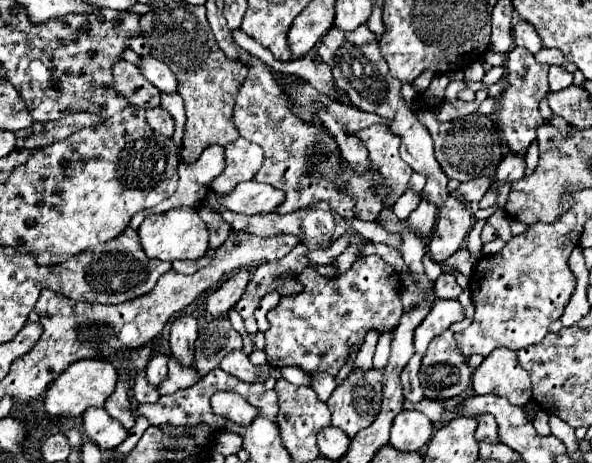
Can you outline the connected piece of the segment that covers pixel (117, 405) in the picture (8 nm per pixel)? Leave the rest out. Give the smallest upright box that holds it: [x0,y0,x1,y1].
[104,373,136,431]

